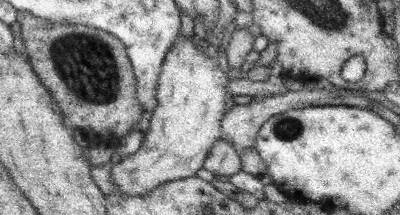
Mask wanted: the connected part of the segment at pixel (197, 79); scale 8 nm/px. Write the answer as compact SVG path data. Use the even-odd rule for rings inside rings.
M179 34L169 48L158 75L156 87L157 105L150 117L149 129L144 135L141 147L131 155L111 166L112 180L116 191L129 195L145 195L158 185L195 176L203 167L213 144L221 139L221 120L227 109L227 99L230 93L226 90L226 83L230 81L227 73L219 68L217 57L206 54L205 43L195 44L189 38Z

